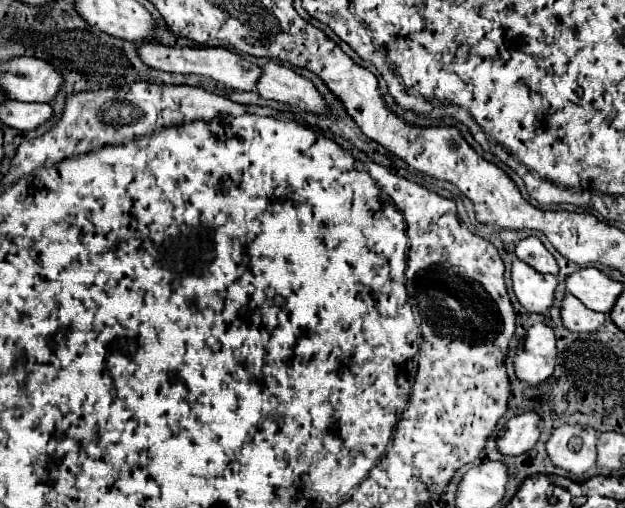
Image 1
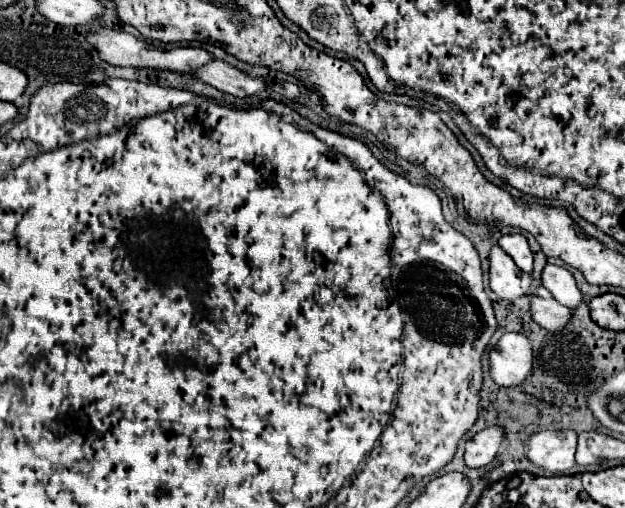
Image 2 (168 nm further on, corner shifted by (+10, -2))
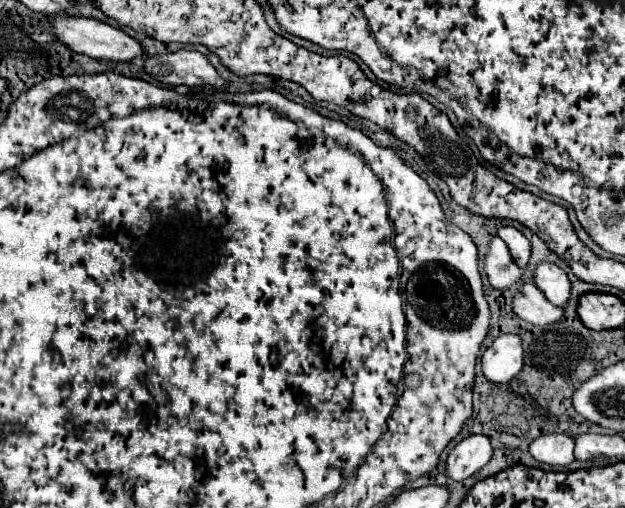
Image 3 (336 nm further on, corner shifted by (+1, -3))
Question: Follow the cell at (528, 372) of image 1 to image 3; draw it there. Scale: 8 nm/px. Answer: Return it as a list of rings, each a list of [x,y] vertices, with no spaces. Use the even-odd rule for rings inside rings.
[[[512,333],[496,337],[480,355],[480,365],[484,377],[492,383],[508,383],[514,379],[524,365],[520,337]]]

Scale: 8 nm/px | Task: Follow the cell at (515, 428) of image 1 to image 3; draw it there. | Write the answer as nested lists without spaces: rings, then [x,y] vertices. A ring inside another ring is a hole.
[[[470,435],[462,439],[446,459],[446,475],[452,481],[464,481],[484,467],[492,457],[490,439],[484,435]]]

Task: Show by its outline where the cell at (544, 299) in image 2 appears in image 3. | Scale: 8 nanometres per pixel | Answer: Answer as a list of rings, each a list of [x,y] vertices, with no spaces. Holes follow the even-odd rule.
[[[524,283],[512,297],[512,311],[532,323],[532,325],[550,325],[562,317],[564,309],[550,305],[546,297],[542,297],[542,291],[534,283]]]

